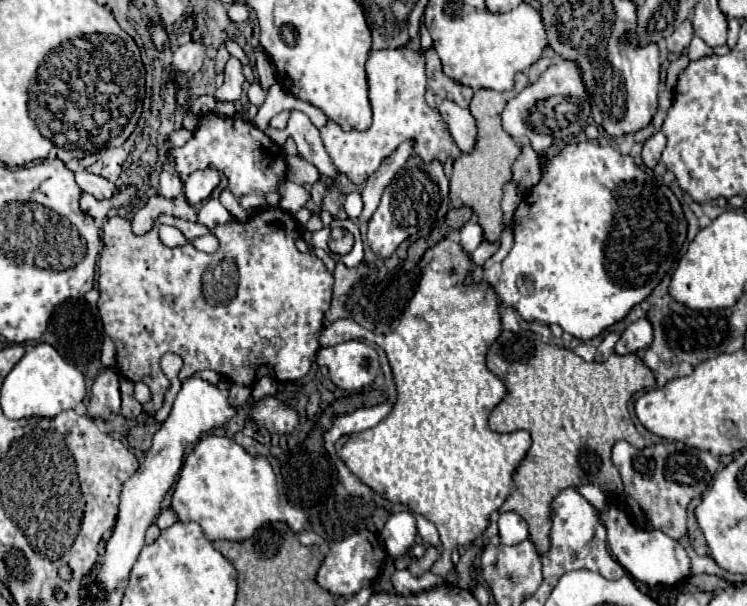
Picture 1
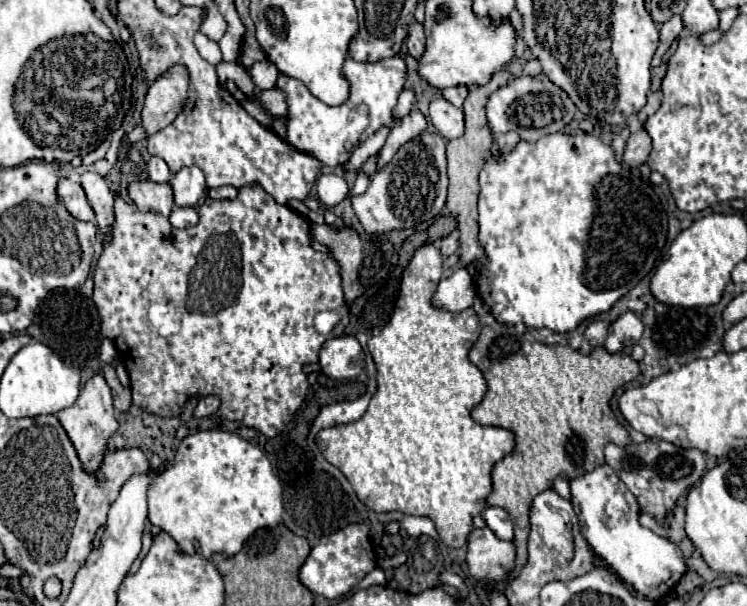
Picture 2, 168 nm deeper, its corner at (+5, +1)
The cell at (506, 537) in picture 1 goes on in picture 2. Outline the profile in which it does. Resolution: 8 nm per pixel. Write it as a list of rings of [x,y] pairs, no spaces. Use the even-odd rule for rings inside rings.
[[[487,507],[485,509],[487,515],[483,513],[483,517],[487,517],[487,527],[505,541],[513,541],[513,523],[509,519],[509,513],[501,507]]]

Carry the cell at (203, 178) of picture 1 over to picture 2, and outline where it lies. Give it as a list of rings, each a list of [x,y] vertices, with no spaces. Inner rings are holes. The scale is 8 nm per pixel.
[[[195,165],[183,167],[173,177],[171,187],[173,187],[173,197],[175,197],[177,207],[195,207],[207,189],[205,175]]]

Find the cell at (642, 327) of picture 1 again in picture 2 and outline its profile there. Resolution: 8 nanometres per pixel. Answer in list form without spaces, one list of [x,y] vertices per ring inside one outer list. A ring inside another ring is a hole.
[[[627,311],[615,323],[611,323],[609,337],[605,341],[605,349],[609,353],[627,351],[635,343],[639,343],[641,335],[643,335],[643,323],[641,323],[641,319],[633,311]]]

